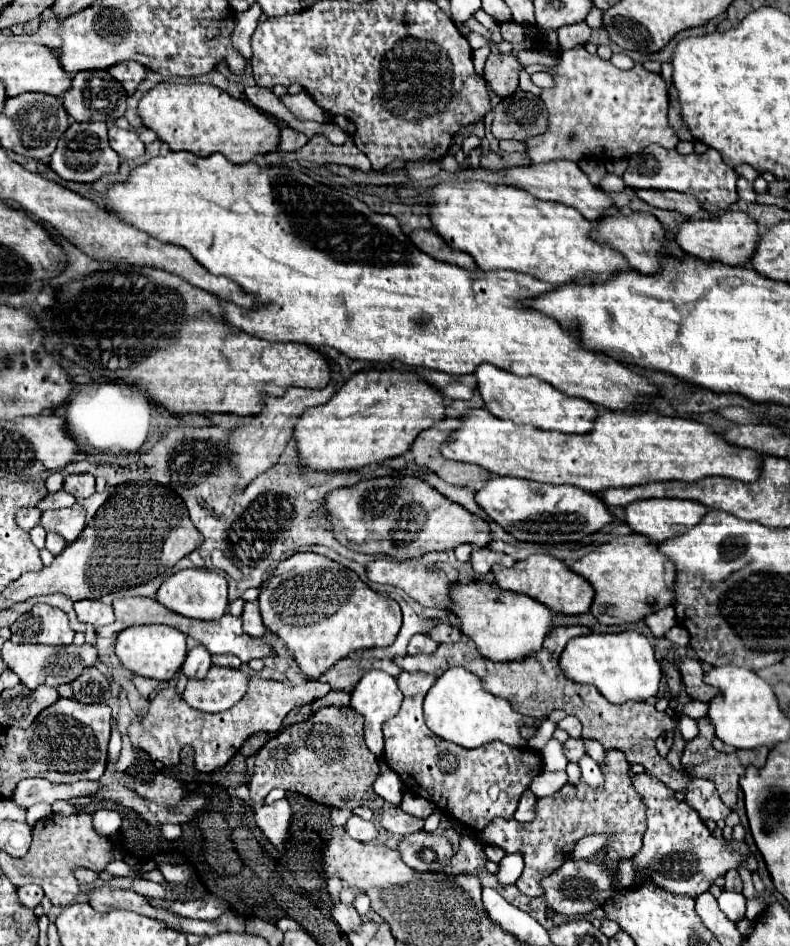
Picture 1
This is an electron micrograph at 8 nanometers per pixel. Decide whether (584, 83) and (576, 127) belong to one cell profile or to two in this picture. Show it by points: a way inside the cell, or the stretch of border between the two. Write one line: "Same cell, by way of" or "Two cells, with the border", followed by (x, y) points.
Same cell, by way of (579, 107)

